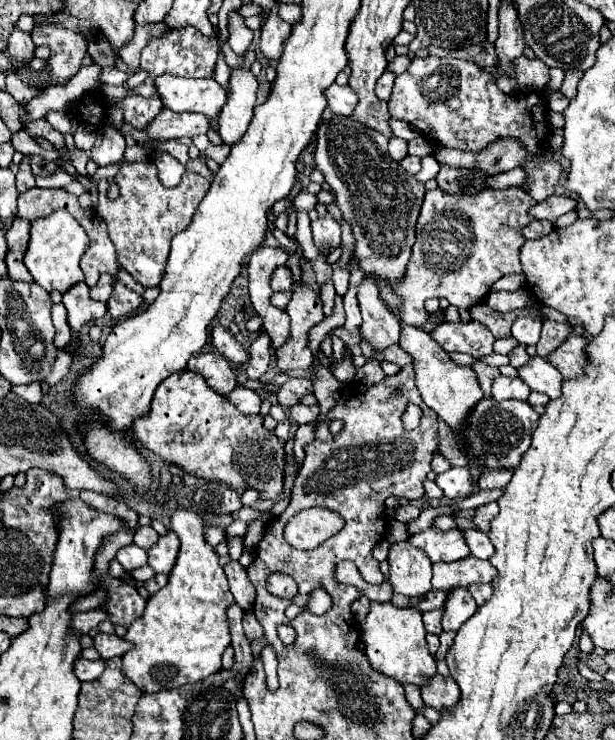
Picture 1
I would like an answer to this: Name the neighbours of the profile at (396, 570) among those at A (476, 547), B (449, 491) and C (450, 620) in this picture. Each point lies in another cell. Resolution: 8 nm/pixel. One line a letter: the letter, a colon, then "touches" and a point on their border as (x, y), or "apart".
A: apart
B: apart
C: apart

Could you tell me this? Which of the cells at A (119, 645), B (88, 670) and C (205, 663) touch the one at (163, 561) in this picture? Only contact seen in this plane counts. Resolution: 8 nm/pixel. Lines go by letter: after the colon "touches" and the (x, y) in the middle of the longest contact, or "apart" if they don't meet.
A: apart
B: apart
C: touches (178, 549)

